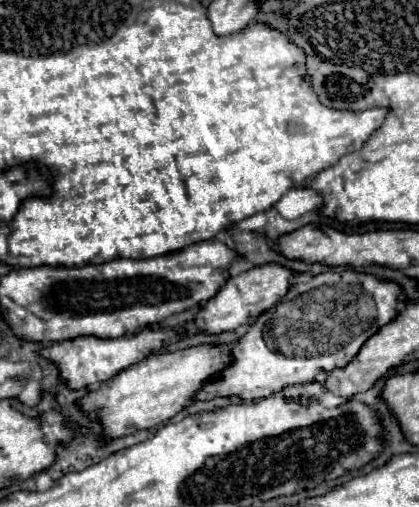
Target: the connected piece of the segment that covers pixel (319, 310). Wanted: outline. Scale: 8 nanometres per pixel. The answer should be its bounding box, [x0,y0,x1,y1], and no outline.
[193,271,401,401]

